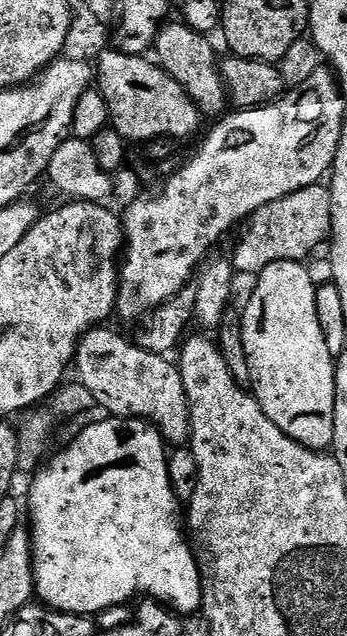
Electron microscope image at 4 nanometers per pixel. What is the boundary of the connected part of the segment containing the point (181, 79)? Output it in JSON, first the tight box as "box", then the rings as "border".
{"box":[153,22,229,117],"border":[[[186,22],[171,23],[164,23],[159,29],[159,35],[155,37],[153,52],[159,55],[159,67],[165,69],[186,90],[204,117],[222,117],[228,111],[229,97],[223,85],[220,57],[215,57],[215,48],[207,41],[210,39],[204,33],[196,32]]]}

